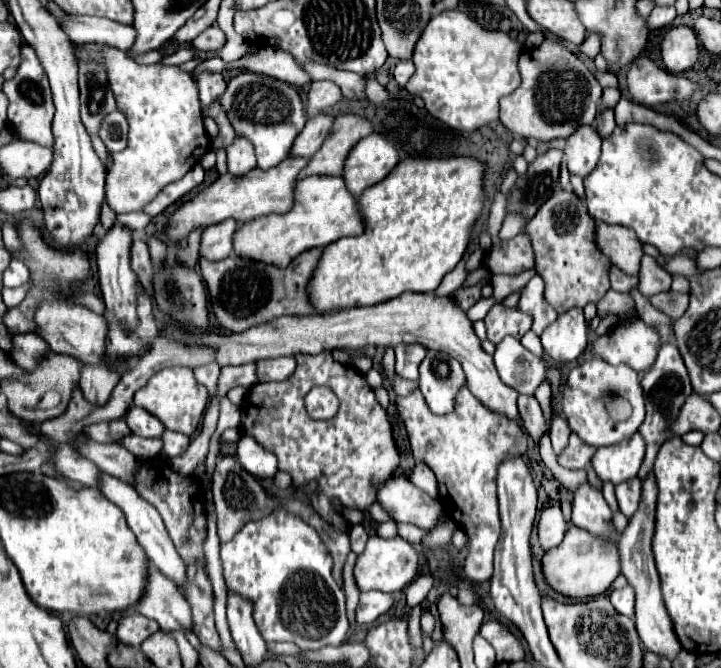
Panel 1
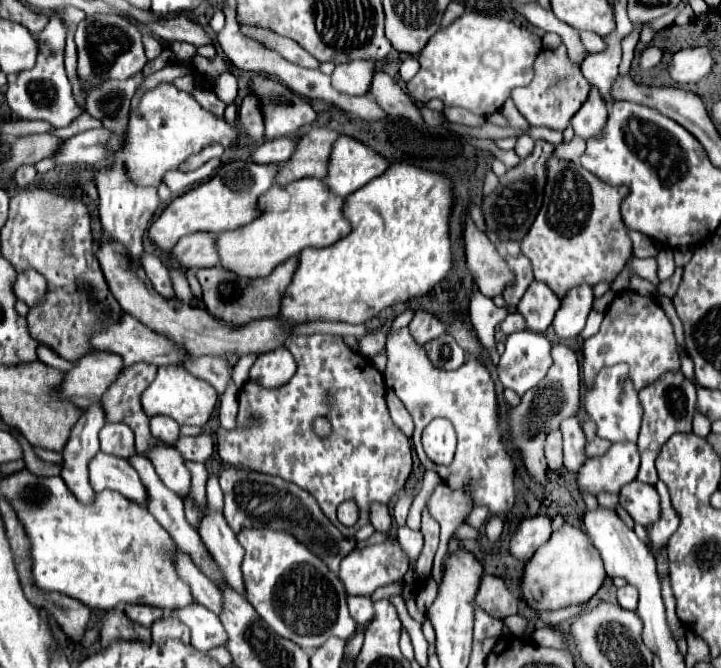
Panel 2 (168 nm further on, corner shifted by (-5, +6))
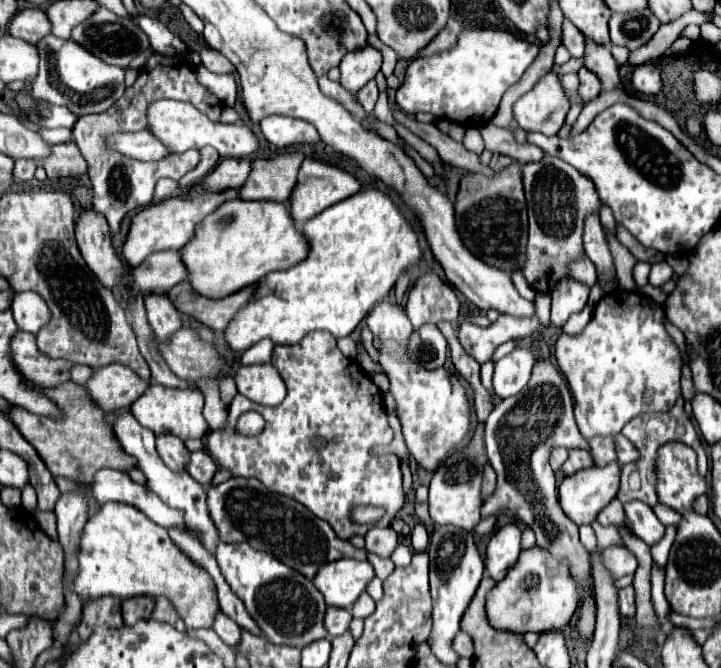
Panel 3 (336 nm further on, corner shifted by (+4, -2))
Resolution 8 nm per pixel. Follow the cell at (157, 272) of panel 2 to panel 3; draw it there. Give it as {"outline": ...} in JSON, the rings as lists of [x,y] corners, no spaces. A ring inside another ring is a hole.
{"outline":[[[143,294],[149,324],[157,336],[157,340],[169,340],[177,328],[181,328],[181,316],[173,308],[171,300],[165,294]]]}

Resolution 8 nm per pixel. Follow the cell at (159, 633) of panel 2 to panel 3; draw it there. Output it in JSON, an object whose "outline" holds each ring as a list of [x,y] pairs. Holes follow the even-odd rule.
{"outline":[[[165,596],[157,598],[157,604],[153,608],[153,620],[161,620],[161,622],[169,622],[179,630],[185,630],[183,620],[177,616],[177,610],[173,608],[173,604],[169,604],[169,600],[165,600]]]}

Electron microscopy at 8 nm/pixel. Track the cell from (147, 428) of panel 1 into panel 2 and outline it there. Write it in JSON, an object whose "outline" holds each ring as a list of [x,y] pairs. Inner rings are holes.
{"outline":[[[150,416],[150,432],[158,440],[174,444],[178,440],[178,424],[168,416]]]}

